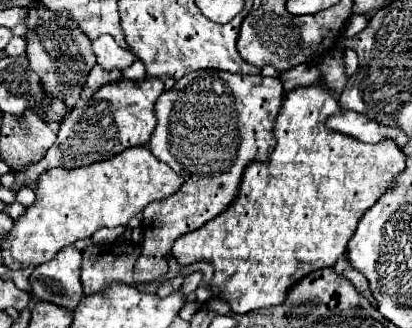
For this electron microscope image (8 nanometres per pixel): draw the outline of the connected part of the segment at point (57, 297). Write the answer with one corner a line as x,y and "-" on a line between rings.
66,246
50,262
36,266
30,276
34,298
74,310
84,296
80,284
80,260
80,250

